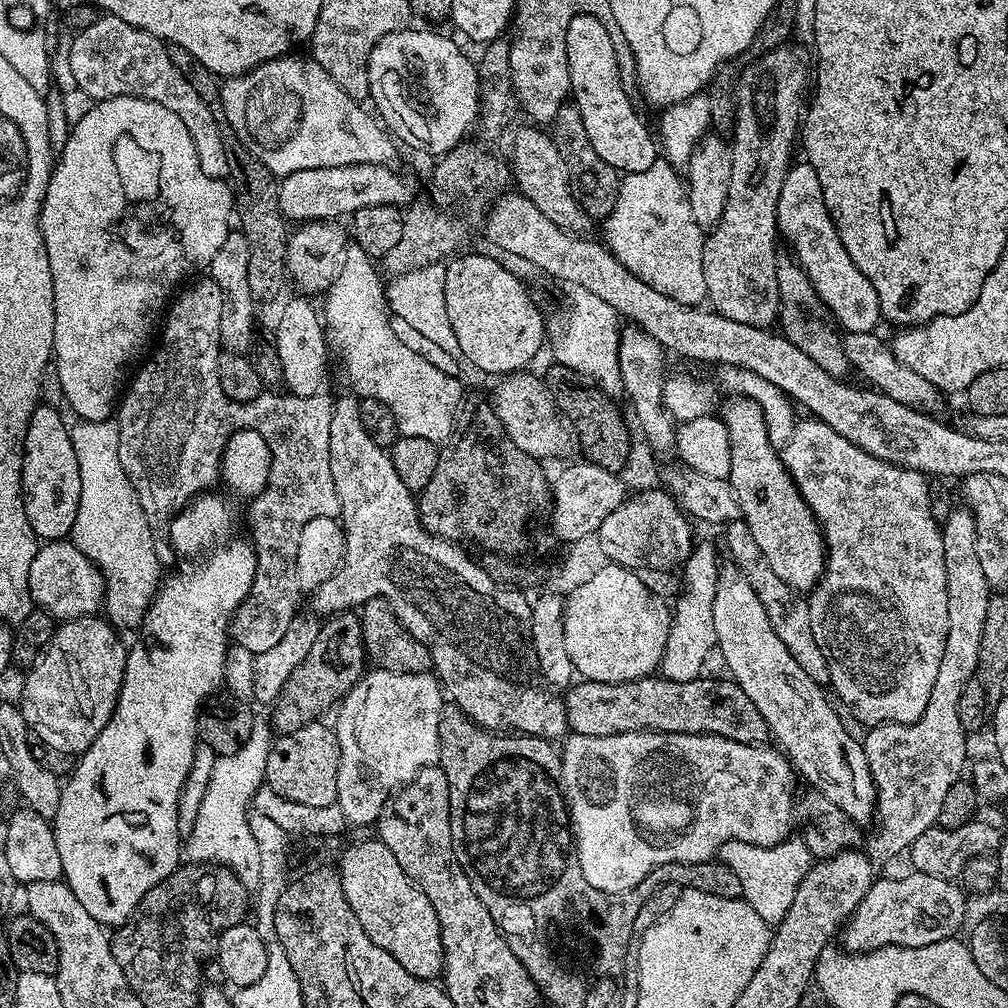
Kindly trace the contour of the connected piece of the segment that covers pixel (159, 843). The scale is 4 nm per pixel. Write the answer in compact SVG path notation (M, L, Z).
M216 494L197 496L195 500L185 504L172 518L170 543L177 557L185 556L188 560L181 562L180 569L173 576L165 575L163 577L156 597L152 600L152 605L148 607L148 613L144 615L144 623L138 629L140 641L128 648L126 670L112 720L104 727L102 734L98 734L98 738L94 738L92 745L84 752L79 753L70 775L63 781L58 802L58 814L50 822L54 830L54 838L58 842L58 854L62 858L63 879L68 888L74 890L74 898L78 898L78 902L82 902L82 907L89 912L90 918L94 918L99 924L105 926L119 926L128 921L136 913L138 902L142 902L145 894L154 886L158 886L158 882L173 875L181 863L182 837L178 834L178 798L182 794L186 774L190 774L190 766L194 760L194 750L198 743L200 713L205 707L204 699L216 687L220 688L225 683L224 663L230 647L232 616L236 613L237 606L248 596L250 586L254 582L256 551L252 549L252 545L247 539L232 540L236 536L236 512L226 497L212 495Z

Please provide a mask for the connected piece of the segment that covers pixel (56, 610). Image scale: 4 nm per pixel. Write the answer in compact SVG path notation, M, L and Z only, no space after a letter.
M71 539L49 540L41 543L34 554L34 562L30 562L30 578L28 589L32 595L33 605L37 609L43 609L57 621L77 620L83 616L94 616L101 611L104 602L104 575L96 567L95 562L86 558L78 546L74 546Z

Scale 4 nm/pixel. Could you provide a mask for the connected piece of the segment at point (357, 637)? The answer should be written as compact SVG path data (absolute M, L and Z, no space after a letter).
M355 611L338 612L321 624L324 625L311 637L313 645L310 652L286 679L281 693L271 705L270 724L280 736L302 730L302 726L307 724L317 723L323 717L320 715L327 708L335 709L345 694L365 675L366 653L359 615Z

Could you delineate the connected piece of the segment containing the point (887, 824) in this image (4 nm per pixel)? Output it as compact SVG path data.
M966 506L953 507L949 517L942 523L940 530L942 534L942 558L946 558L946 618L948 619L948 629L946 630L946 650L942 654L942 666L938 666L938 678L934 682L934 690L930 690L930 702L926 702L926 710L922 710L922 716L918 718L913 724L877 724L869 727L865 736L862 736L862 743L864 746L866 761L870 766L870 774L873 775L873 782L876 784L876 802L874 805L874 820L875 823L880 823L880 829L876 832L876 837L872 840L872 848L880 856L896 856L903 853L905 850L911 848L914 838L918 838L918 834L926 834L926 830L930 830L936 824L938 813L942 810L942 801L946 798L946 793L949 792L950 786L954 786L954 782L961 779L963 770L965 771L966 762L964 766L964 755L968 752L968 744L966 733L962 722L958 722L958 700L962 698L962 686L966 686L966 682L974 679L976 674L976 667L978 666L978 652L981 649L982 630L985 628L986 608L990 603L990 598L994 590L988 584L986 574L982 571L982 562L978 558L978 542L976 541L976 523L972 517L972 512Z

